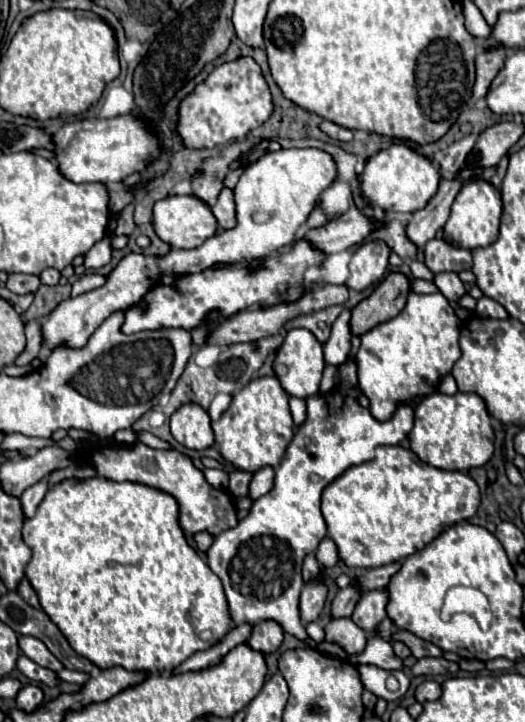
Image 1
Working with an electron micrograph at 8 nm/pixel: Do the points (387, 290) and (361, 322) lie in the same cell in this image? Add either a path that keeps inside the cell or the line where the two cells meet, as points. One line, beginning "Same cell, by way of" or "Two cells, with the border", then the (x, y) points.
Same cell, by way of (374, 304)

